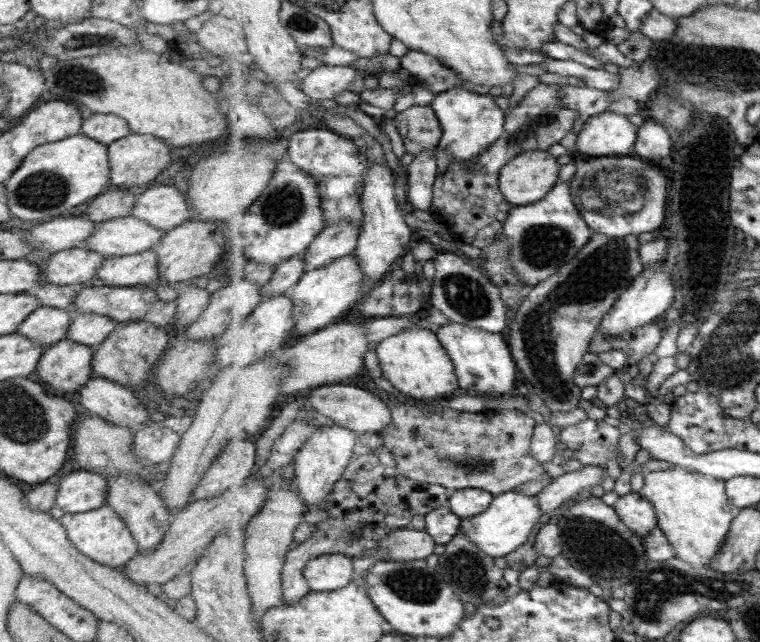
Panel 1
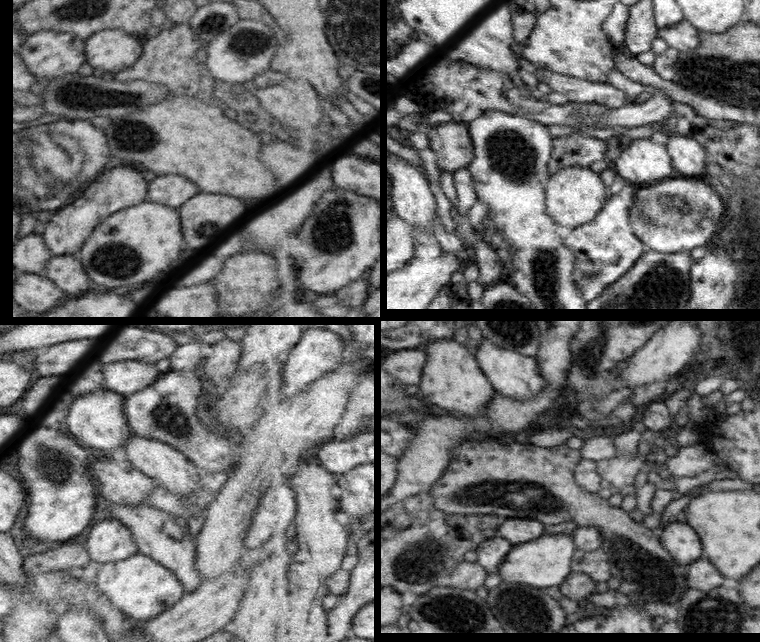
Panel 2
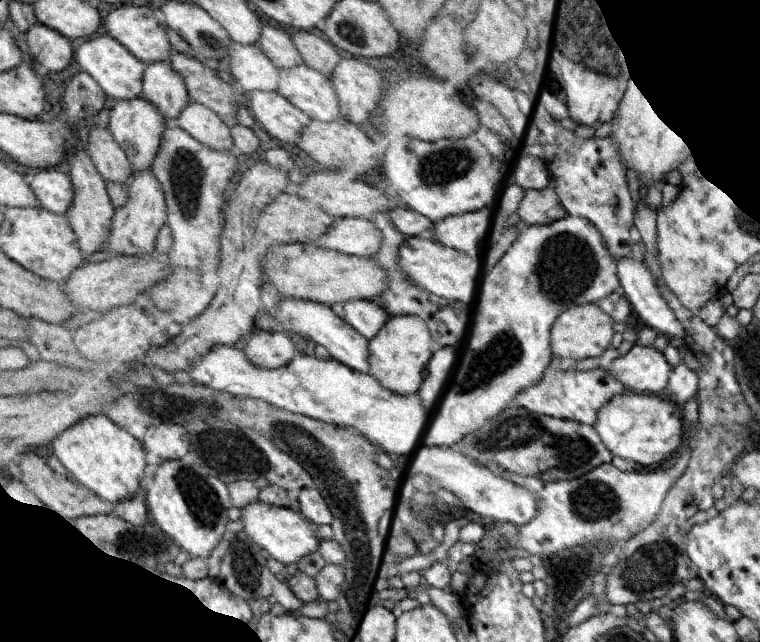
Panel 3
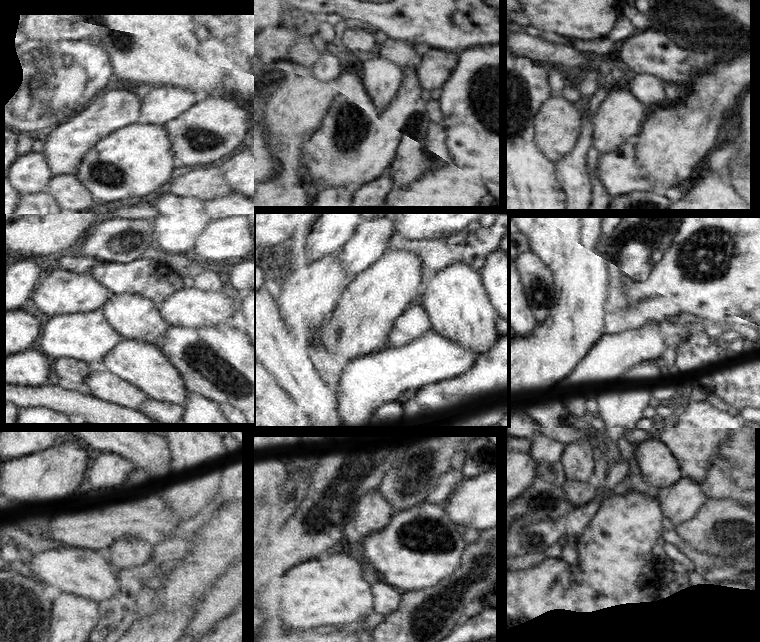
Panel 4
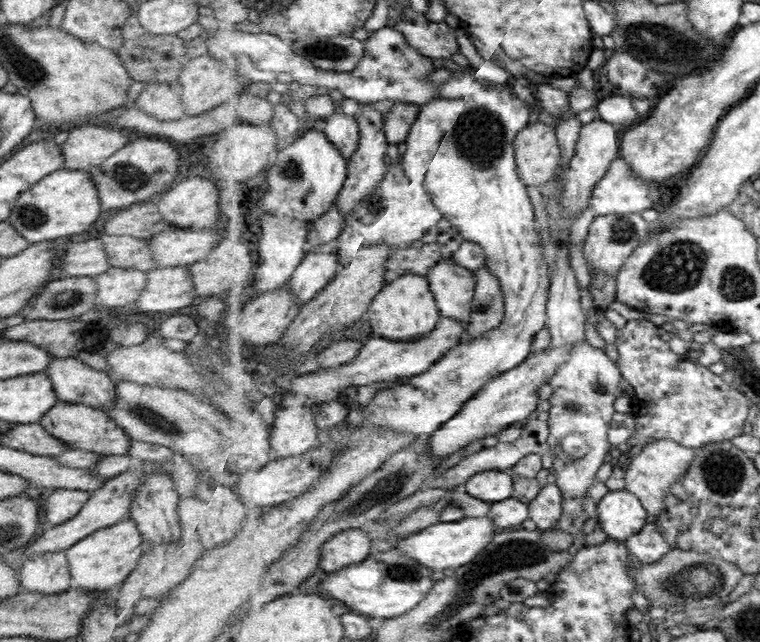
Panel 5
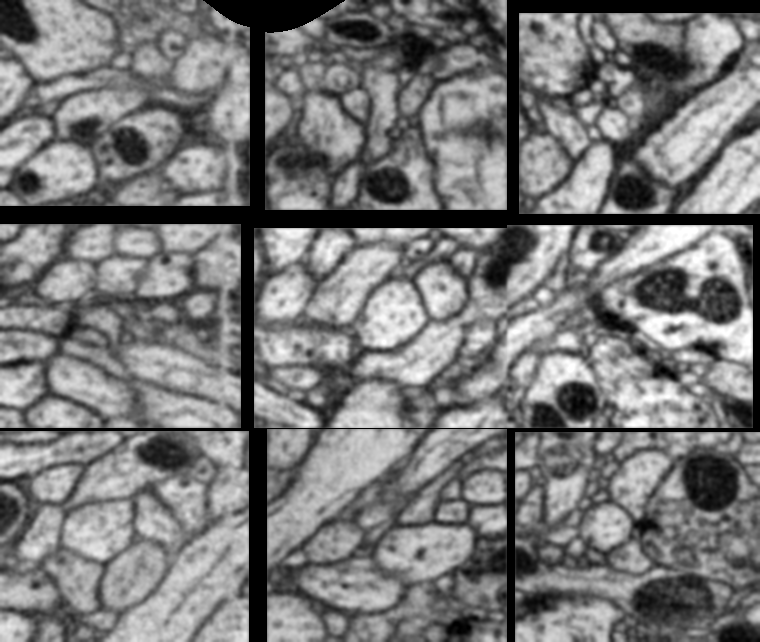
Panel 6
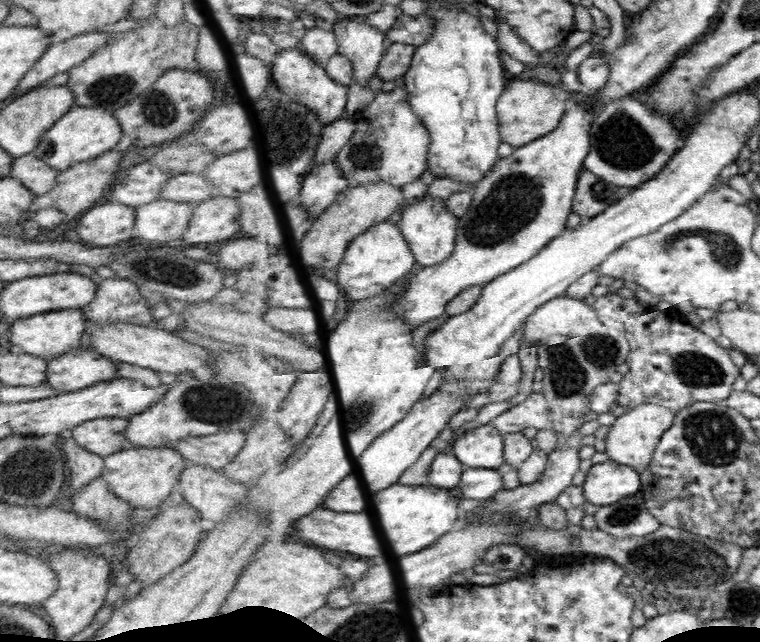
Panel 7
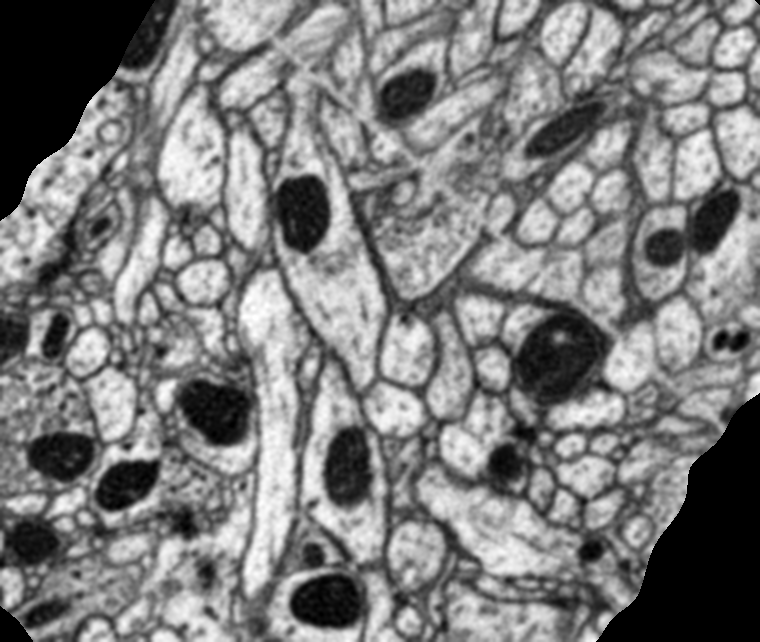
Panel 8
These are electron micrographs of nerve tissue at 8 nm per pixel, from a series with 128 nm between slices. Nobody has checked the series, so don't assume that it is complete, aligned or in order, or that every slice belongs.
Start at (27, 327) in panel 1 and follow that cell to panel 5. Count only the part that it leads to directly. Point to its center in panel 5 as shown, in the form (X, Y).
(73, 382)

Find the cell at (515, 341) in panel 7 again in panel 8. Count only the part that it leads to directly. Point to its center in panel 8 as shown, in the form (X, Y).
(211, 326)

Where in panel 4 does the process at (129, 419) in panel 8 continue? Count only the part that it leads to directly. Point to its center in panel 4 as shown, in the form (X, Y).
(695, 428)

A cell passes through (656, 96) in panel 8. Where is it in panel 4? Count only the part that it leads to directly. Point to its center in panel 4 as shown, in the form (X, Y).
(37, 212)

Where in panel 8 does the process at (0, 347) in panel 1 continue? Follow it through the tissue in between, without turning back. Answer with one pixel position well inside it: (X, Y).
(561, 31)

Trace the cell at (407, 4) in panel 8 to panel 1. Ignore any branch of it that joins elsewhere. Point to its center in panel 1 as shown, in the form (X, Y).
(100, 534)

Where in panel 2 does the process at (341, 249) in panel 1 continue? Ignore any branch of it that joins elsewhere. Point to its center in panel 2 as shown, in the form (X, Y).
(396, 246)

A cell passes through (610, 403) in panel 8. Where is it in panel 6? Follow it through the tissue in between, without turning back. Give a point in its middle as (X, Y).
(327, 129)

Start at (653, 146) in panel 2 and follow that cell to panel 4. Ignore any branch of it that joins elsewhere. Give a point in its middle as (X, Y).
(622, 117)

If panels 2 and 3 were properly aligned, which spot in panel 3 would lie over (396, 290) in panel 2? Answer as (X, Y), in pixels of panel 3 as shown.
(420, 264)

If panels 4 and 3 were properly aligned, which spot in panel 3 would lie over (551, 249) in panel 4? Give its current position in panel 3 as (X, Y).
(473, 359)

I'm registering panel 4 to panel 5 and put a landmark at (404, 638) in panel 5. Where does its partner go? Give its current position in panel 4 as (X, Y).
(422, 607)

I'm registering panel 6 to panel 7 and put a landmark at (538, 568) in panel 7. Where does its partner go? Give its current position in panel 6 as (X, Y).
(535, 610)

